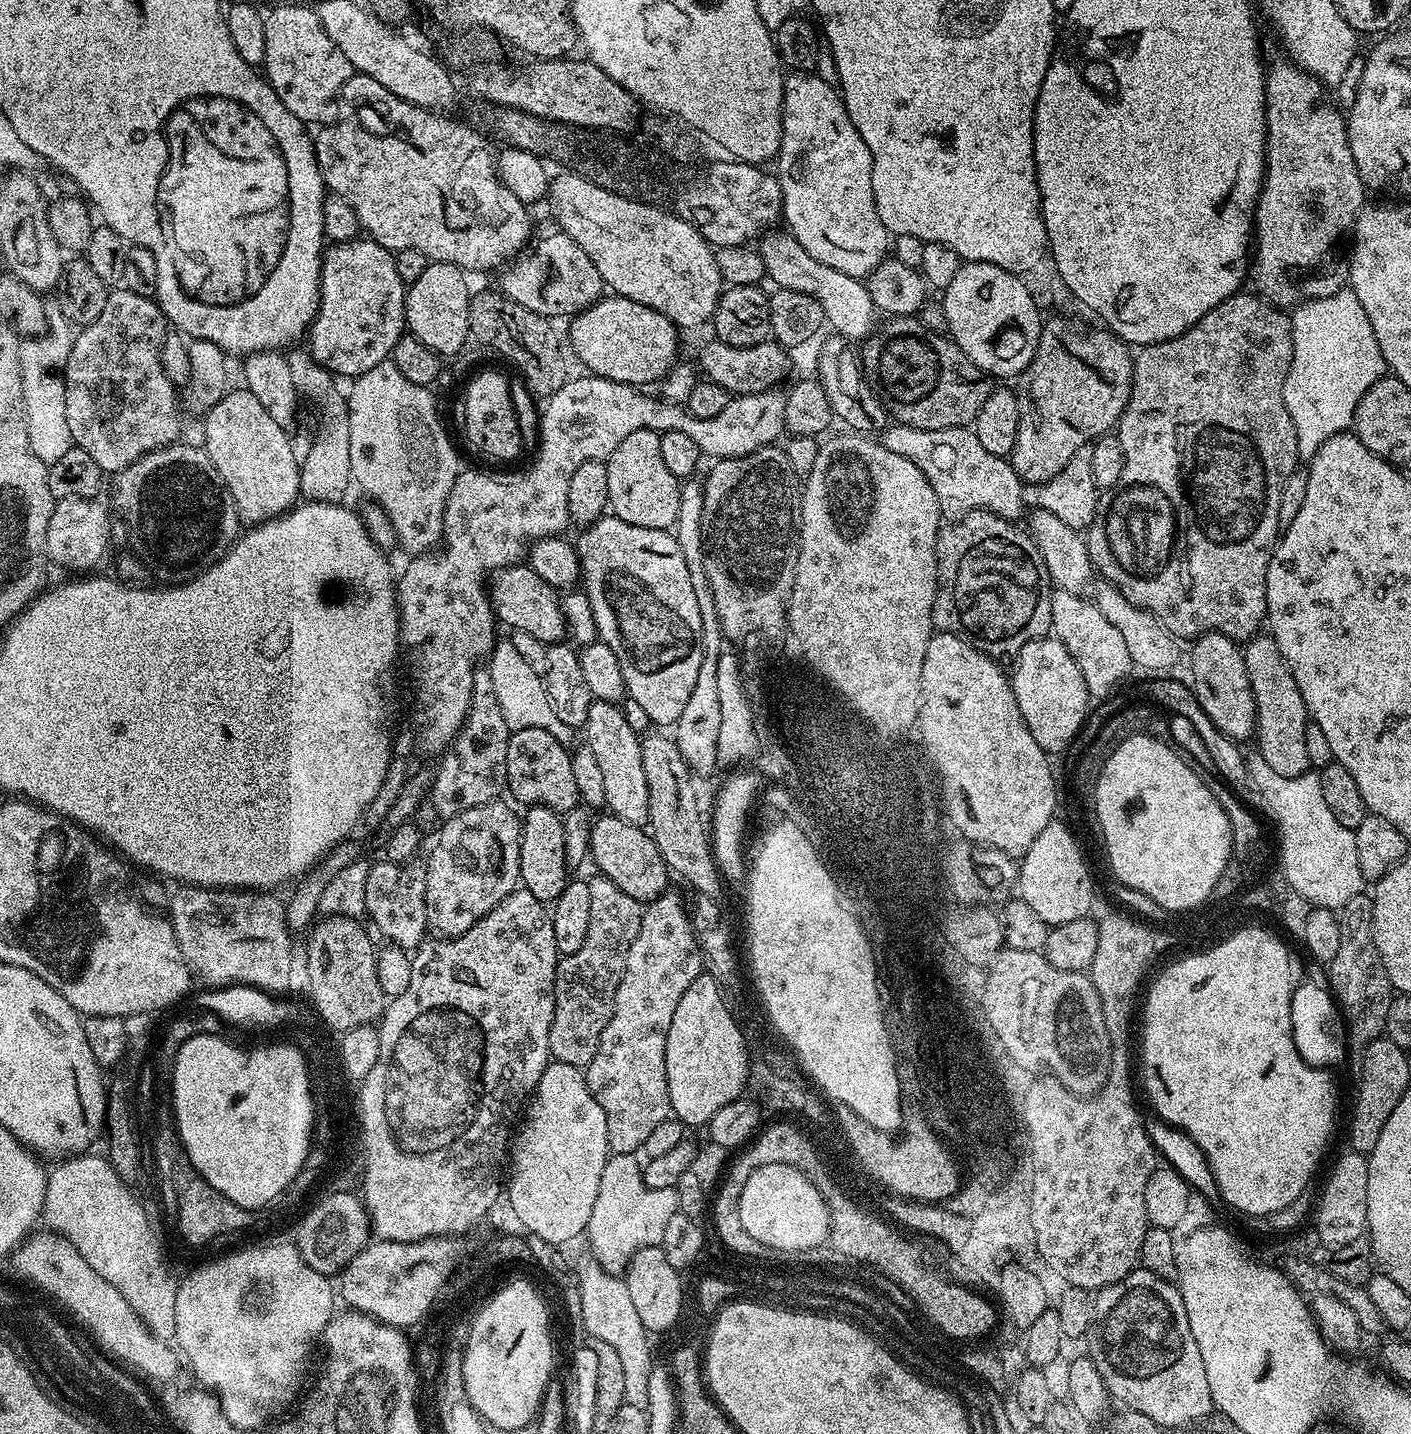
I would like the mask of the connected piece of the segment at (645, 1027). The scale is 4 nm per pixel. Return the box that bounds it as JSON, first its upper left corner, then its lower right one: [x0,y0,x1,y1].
[584,892,704,1154]

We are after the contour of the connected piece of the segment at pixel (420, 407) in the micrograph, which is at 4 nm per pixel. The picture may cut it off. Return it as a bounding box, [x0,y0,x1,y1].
[346,358,462,554]

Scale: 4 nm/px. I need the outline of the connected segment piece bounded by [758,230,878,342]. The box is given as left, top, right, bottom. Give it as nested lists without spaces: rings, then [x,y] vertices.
[[[787,230],[769,231],[761,235],[759,240],[758,251],[764,263],[764,271],[767,279],[776,283],[777,289],[785,288],[813,296],[822,306],[827,327],[832,327],[831,331],[835,335],[844,336],[849,342],[863,342],[873,335],[878,324],[878,309],[874,306],[868,293],[868,285],[863,279],[842,274],[842,270],[833,270],[831,266],[818,262],[818,258],[810,258],[810,254],[802,250],[802,246]]]

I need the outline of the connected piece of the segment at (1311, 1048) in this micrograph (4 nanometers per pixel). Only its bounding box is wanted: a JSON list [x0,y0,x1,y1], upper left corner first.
[1291,962,1346,1070]

